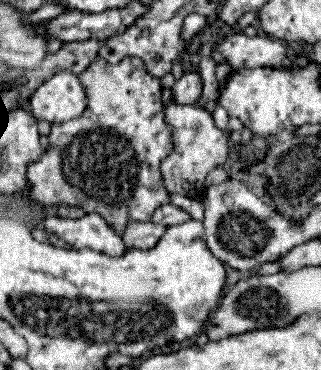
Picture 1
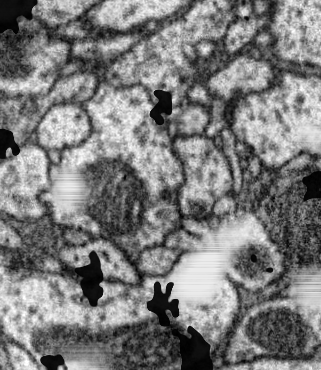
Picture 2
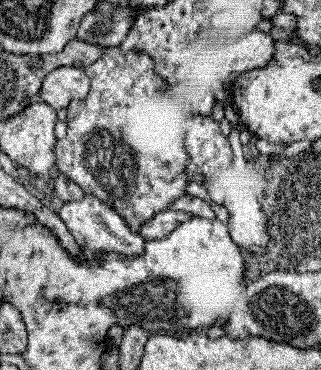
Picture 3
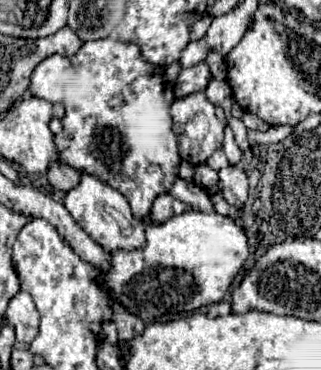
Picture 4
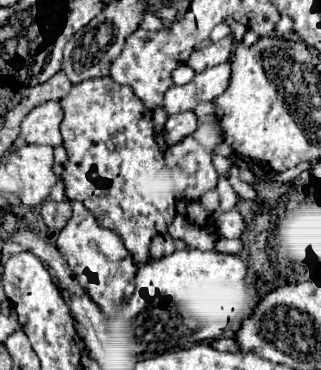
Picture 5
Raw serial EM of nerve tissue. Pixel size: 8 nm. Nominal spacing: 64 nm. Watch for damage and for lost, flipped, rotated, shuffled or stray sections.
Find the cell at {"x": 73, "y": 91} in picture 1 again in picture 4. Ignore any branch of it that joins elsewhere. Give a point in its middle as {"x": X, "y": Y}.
{"x": 48, "y": 81}

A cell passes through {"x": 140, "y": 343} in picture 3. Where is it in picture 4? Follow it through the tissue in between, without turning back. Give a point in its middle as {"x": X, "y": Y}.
{"x": 128, "y": 325}

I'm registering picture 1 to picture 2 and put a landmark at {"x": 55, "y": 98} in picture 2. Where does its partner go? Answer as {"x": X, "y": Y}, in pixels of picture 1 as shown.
{"x": 47, "y": 70}

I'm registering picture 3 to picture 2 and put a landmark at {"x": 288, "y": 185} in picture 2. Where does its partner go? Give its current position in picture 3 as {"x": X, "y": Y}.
{"x": 283, "y": 160}

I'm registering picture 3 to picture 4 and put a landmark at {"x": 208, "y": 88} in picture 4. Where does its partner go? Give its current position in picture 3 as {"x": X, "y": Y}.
{"x": 213, "y": 117}

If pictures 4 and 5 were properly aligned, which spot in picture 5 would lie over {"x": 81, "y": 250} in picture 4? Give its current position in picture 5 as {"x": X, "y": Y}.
{"x": 71, "y": 293}

